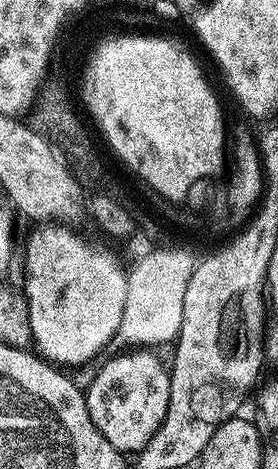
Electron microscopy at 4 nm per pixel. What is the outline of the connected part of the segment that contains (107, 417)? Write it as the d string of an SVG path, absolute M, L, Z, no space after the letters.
M132 349L129 355L118 355L101 365L92 384L86 387L86 398L98 433L121 453L139 453L154 433L158 433L166 417L170 405L169 368L165 364L163 367L151 350Z

